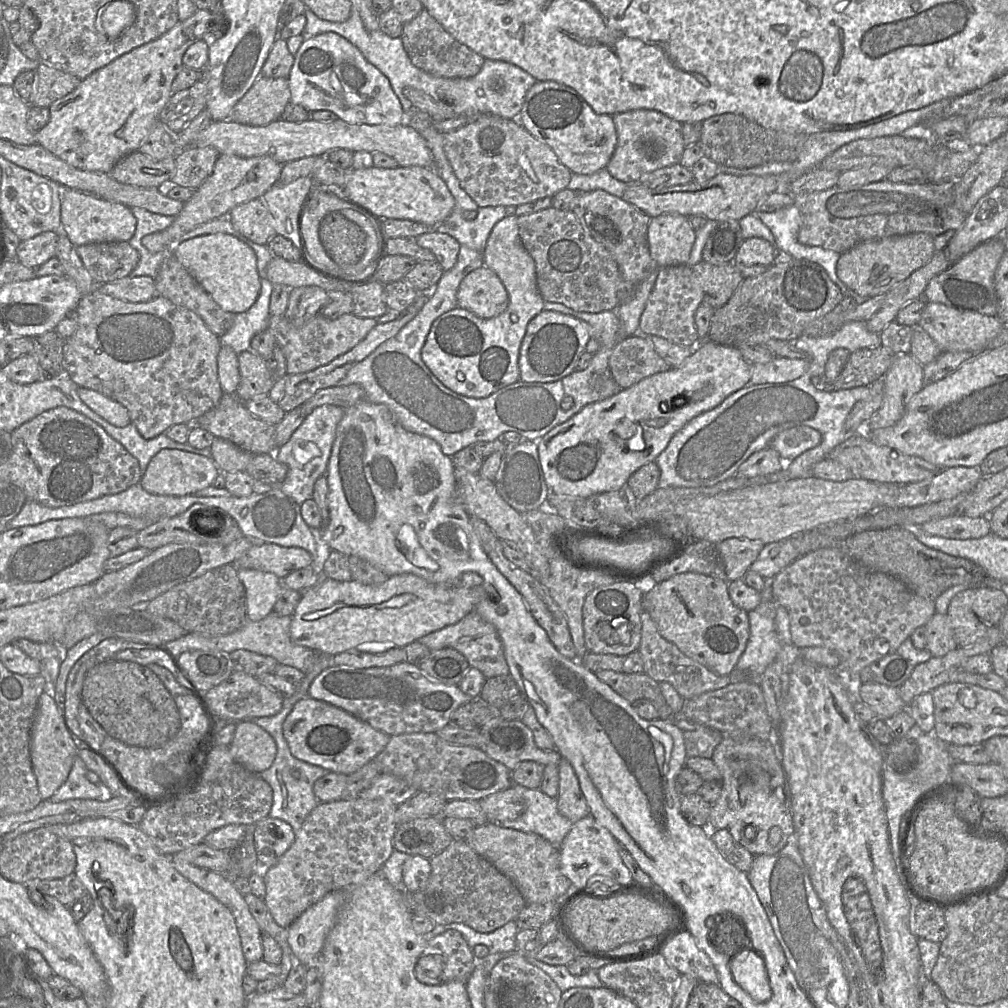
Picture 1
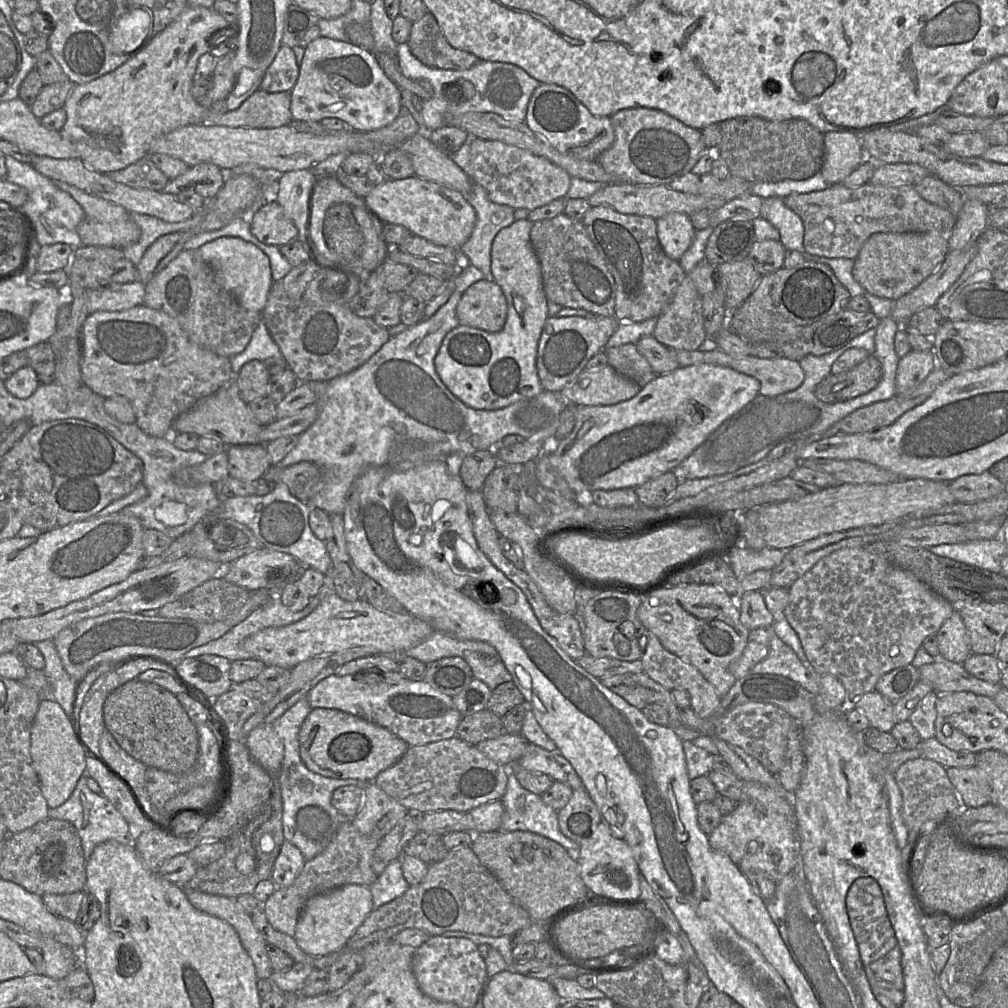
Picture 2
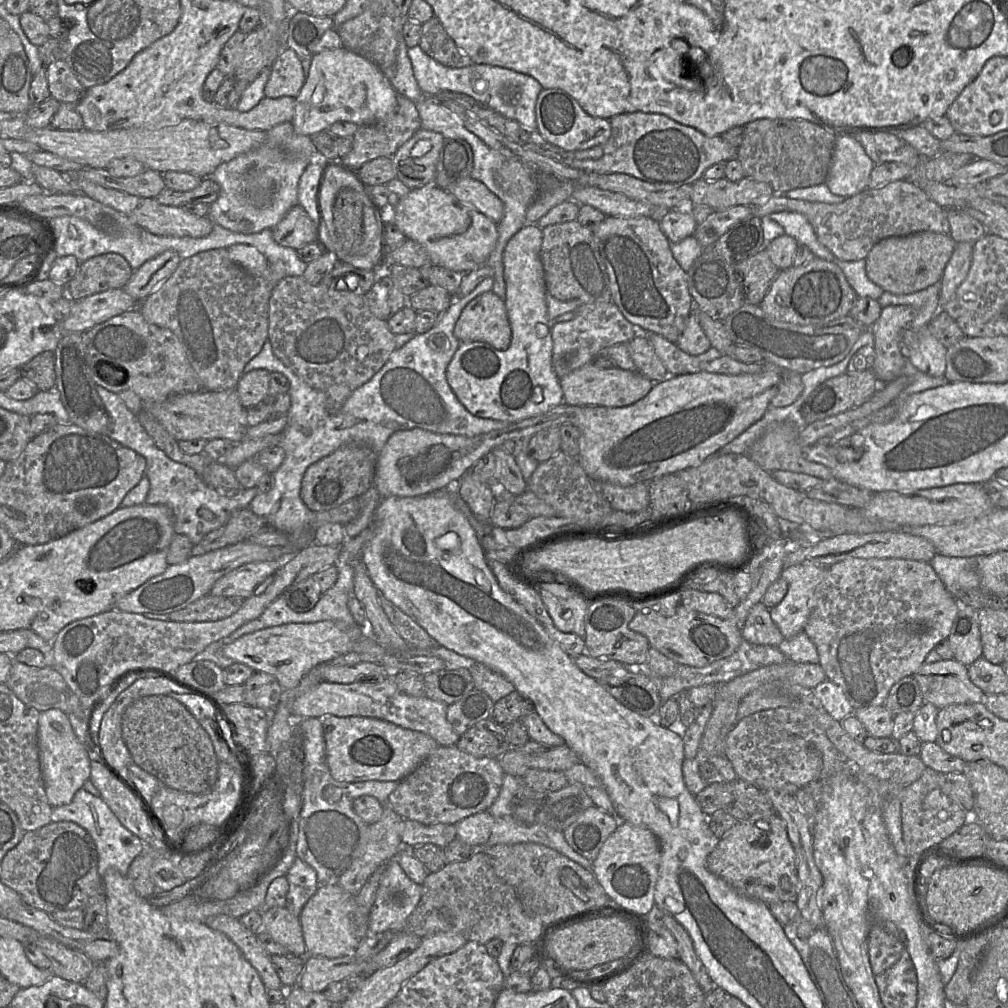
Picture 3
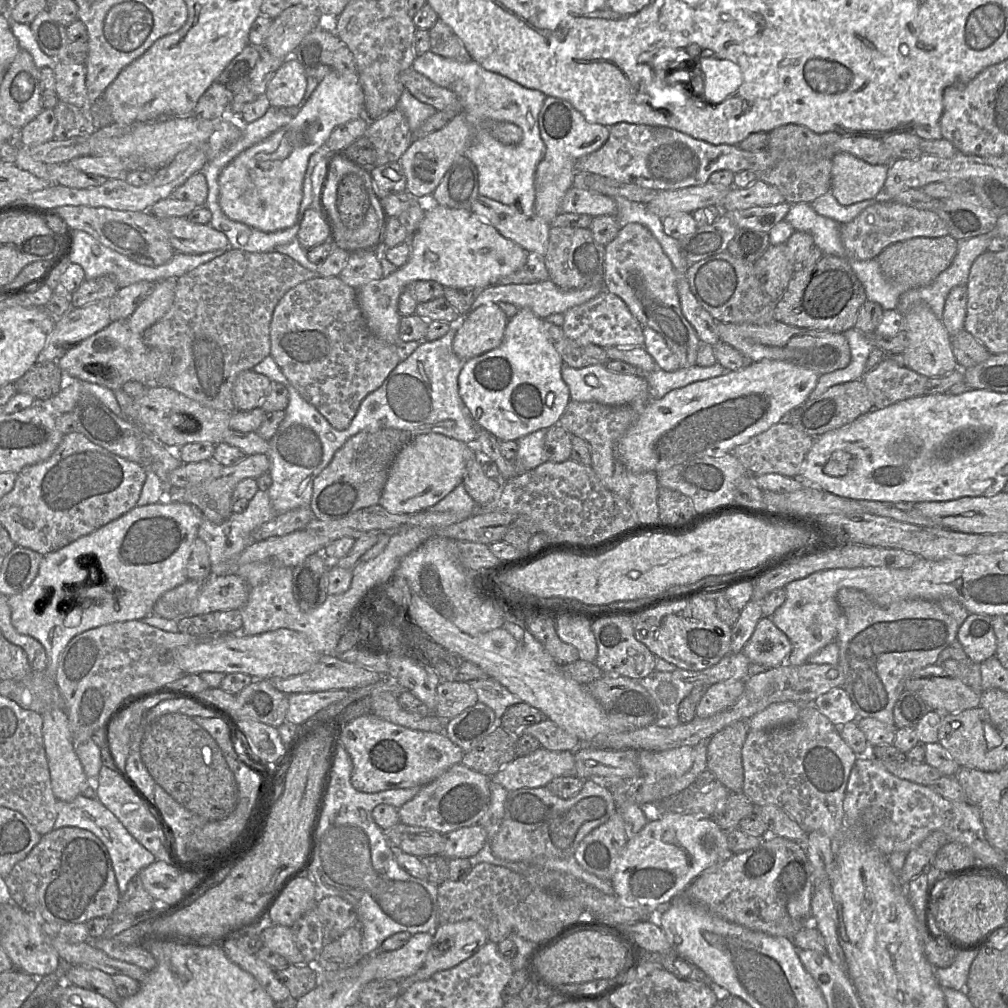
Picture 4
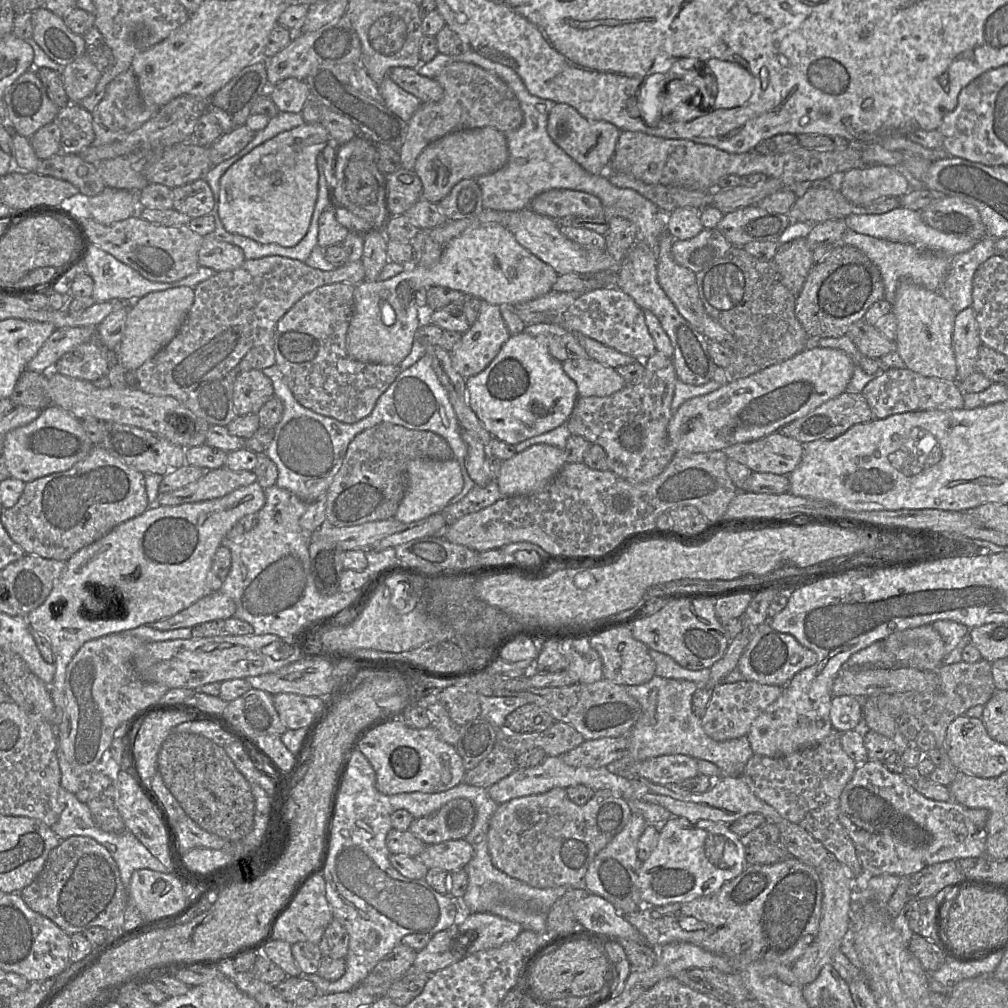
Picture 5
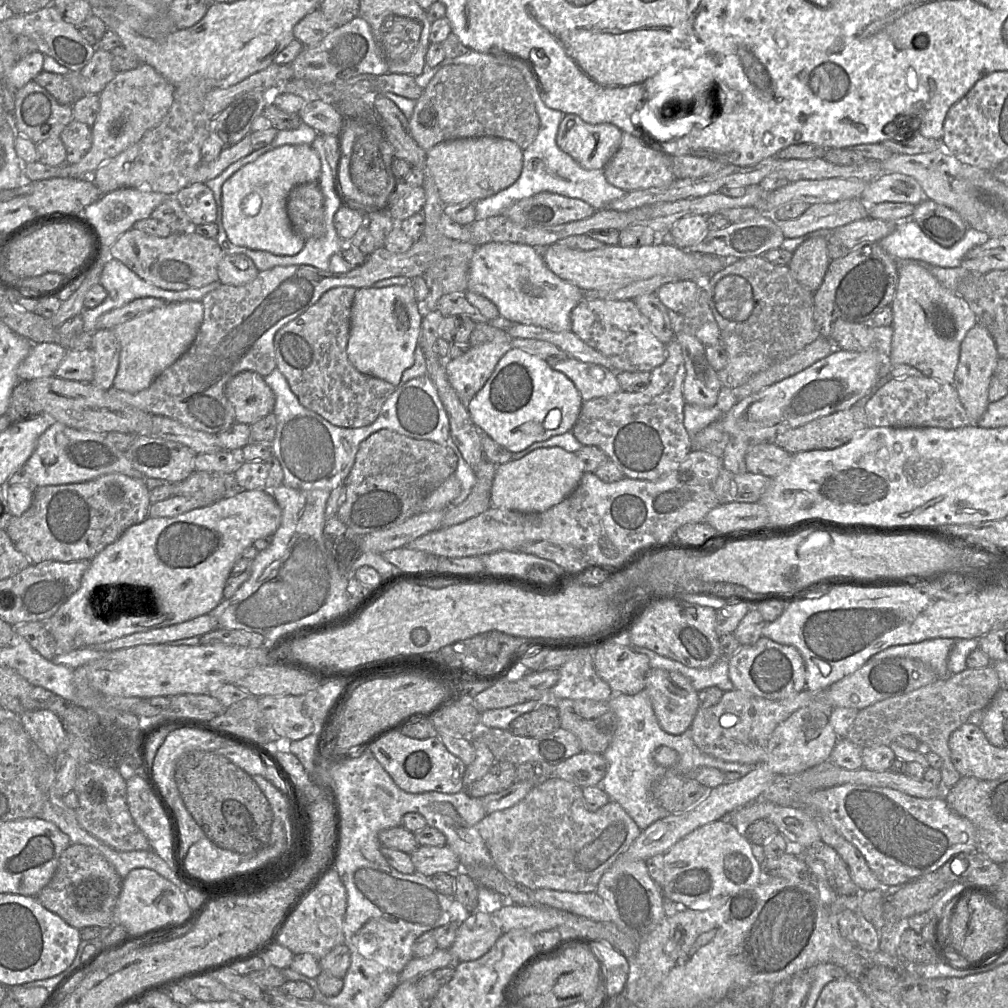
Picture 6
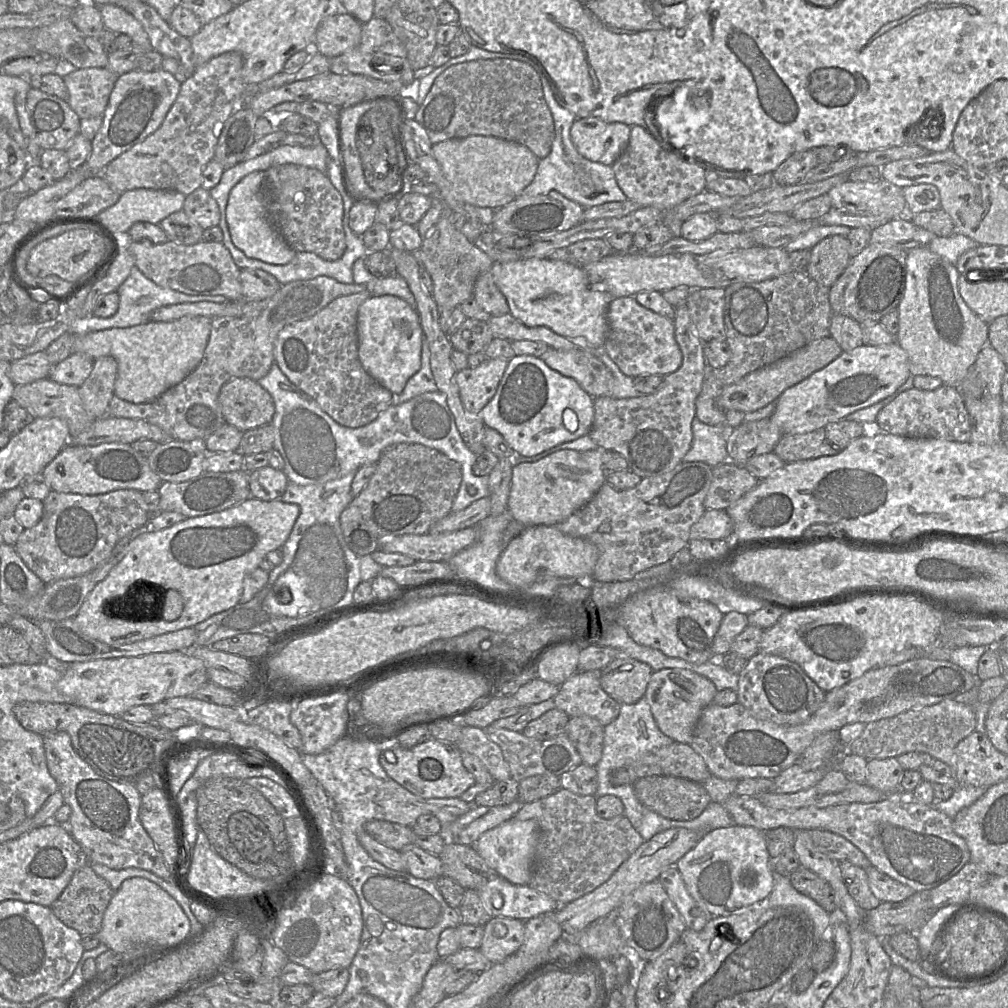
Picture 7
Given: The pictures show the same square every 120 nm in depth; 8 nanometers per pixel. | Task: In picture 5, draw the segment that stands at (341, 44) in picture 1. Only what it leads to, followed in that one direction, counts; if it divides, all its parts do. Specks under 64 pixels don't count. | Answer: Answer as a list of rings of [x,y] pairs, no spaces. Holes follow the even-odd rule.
[[[305,123],[258,145],[223,174],[219,217],[225,229],[262,244],[297,245],[307,234],[318,196],[317,157],[331,142],[321,124]]]

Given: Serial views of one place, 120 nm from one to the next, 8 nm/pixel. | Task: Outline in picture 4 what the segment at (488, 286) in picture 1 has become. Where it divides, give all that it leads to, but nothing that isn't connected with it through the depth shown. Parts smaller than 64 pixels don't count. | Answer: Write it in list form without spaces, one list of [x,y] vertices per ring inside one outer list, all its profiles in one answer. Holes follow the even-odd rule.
[[[497,303],[478,306],[465,316],[453,338],[452,348],[463,362],[498,348],[508,317]]]

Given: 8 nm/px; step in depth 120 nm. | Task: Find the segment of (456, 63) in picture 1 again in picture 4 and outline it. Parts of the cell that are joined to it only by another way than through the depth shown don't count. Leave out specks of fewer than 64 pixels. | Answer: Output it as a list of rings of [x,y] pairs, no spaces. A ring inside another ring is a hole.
[[[441,20],[430,29],[430,51],[458,62],[469,62],[472,58],[461,39]]]

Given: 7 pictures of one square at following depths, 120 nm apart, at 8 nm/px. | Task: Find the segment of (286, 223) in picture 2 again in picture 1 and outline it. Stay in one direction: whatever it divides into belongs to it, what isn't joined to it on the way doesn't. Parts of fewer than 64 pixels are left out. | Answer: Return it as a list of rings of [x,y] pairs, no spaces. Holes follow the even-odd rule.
[[[262,198],[235,206],[229,213],[234,228],[256,244],[267,245],[277,233],[272,216]]]

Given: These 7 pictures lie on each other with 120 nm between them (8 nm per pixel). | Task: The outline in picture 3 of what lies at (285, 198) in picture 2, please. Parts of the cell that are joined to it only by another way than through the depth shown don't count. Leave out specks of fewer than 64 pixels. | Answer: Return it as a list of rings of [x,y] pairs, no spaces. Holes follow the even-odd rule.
[[[311,161],[302,173],[298,184],[297,205],[301,206],[314,222],[316,227],[320,224],[318,206],[318,192],[326,165],[332,161]]]

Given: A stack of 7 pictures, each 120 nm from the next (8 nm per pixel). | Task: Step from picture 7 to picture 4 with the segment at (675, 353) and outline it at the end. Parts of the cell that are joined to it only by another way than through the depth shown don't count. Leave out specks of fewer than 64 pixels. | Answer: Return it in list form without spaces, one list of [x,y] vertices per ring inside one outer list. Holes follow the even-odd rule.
[[[607,290],[567,310],[561,327],[568,338],[582,345],[594,344],[603,348],[644,346],[643,326],[631,313],[627,304]]]

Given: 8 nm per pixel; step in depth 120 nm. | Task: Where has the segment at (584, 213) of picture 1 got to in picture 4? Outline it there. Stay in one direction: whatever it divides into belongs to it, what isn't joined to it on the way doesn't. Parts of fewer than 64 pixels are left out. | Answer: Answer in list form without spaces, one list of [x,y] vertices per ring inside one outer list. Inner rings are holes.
[[[639,223],[623,224],[616,238],[605,246],[605,290],[619,296],[642,326],[658,332],[677,356],[680,367],[688,368],[696,365],[700,339],[682,313],[676,287],[678,274],[657,239],[649,229]]]

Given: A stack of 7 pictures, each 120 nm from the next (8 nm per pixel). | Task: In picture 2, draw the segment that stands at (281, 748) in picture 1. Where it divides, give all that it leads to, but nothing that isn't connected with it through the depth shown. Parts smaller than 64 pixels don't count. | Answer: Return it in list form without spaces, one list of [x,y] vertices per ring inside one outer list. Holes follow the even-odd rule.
[[[303,697],[271,724],[275,732],[284,743],[284,757],[277,773],[277,777],[281,786],[281,796],[283,802],[282,822],[284,836],[286,840],[290,841],[297,848],[299,848],[306,860],[311,860],[320,854],[330,843],[331,839],[341,825],[346,822],[353,822],[354,817],[348,817],[344,815],[332,805],[331,798],[333,792],[339,787],[349,785],[358,786],[359,788],[364,789],[369,782],[375,782],[374,780],[363,781],[358,779],[340,779],[328,777],[313,772],[305,765],[300,756],[299,731],[311,710],[312,708],[310,707],[307,697]]]

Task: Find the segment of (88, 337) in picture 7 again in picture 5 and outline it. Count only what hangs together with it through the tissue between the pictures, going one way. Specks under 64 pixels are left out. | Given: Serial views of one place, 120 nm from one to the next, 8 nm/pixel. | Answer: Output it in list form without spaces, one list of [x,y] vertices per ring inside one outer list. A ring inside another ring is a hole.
[[[179,286],[151,292],[130,302],[122,341],[114,350],[120,364],[135,372],[143,363],[156,355],[176,335],[194,302],[194,290]]]

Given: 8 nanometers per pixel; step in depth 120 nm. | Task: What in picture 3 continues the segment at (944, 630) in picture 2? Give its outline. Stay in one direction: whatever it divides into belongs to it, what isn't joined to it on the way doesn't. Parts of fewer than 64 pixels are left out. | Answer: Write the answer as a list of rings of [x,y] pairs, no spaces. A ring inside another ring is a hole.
[[[960,605],[958,615],[947,638],[954,660],[969,666],[982,657],[978,610]]]

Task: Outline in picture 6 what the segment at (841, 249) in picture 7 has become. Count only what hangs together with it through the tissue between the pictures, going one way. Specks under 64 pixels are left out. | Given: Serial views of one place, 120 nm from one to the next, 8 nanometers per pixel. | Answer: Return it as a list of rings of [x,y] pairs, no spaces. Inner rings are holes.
[[[812,237],[794,252],[788,265],[793,277],[813,293],[821,286],[831,259],[828,254],[828,238]]]

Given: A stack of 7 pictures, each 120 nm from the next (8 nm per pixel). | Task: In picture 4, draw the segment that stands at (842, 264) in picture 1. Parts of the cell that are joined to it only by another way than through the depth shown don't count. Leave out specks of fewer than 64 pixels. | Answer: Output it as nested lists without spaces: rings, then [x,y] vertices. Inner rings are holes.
[[[949,234],[936,238],[915,237],[889,245],[876,260],[886,278],[910,290],[931,284],[952,263],[957,248],[957,240]]]

